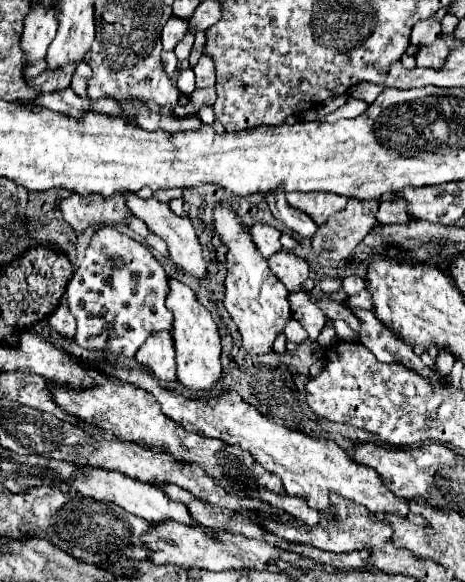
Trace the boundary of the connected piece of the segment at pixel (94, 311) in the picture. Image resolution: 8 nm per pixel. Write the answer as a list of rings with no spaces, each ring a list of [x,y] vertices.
[[[101,226],[65,290],[67,306],[77,320],[77,346],[99,350],[113,358],[133,358],[149,336],[163,330],[171,332],[173,316],[165,306],[167,294],[169,274],[155,260],[149,246],[113,226]]]

